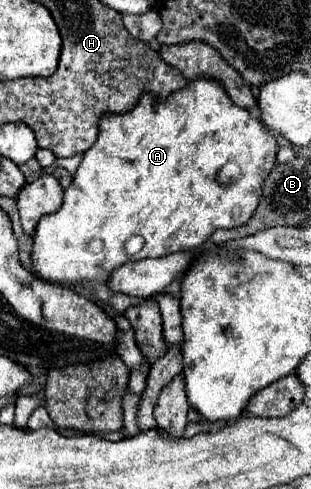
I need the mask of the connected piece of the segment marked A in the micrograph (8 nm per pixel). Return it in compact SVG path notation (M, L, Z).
M193 78L187 82L185 88L173 92L167 98L153 98L153 96L149 96L149 92L145 92L139 98L137 106L131 108L129 112L123 112L123 114L109 114L107 112L101 116L97 140L83 154L83 160L81 160L81 164L73 176L73 182L65 190L61 208L53 214L43 216L37 224L37 230L33 236L35 244L33 244L33 254L31 254L33 262L35 262L35 272L41 278L47 278L53 282L75 284L75 282L81 282L85 278L105 282L109 278L109 274L125 262L143 260L143 258L159 258L159 256L173 254L179 250L201 248L217 228L237 228L239 224L245 224L249 220L249 216L253 216L257 202L259 202L259 196L261 196L263 182L269 176L269 172L275 168L275 154L277 154L275 134L269 128L265 128L261 124L261 120L257 120L255 114L251 114L251 110L245 110L245 108L239 108L237 104L233 104L233 100L225 92L225 88L213 78L209 78L209 80L207 78Z

